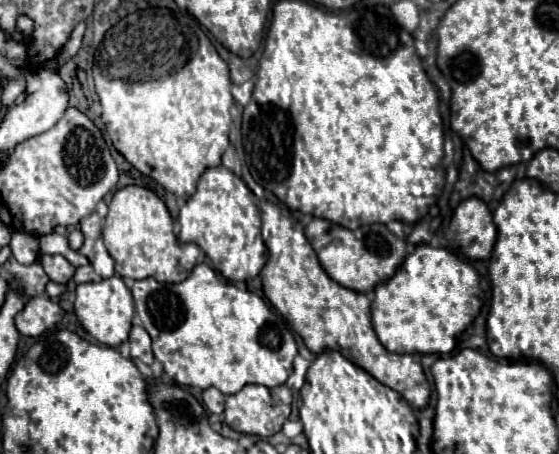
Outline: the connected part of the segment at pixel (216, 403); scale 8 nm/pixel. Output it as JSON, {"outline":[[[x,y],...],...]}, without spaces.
{"outline":[[[209,387],[209,389],[203,391],[203,403],[209,409],[209,413],[221,415],[223,413],[223,405],[225,405],[225,397],[223,397],[223,393],[219,389]]]}

